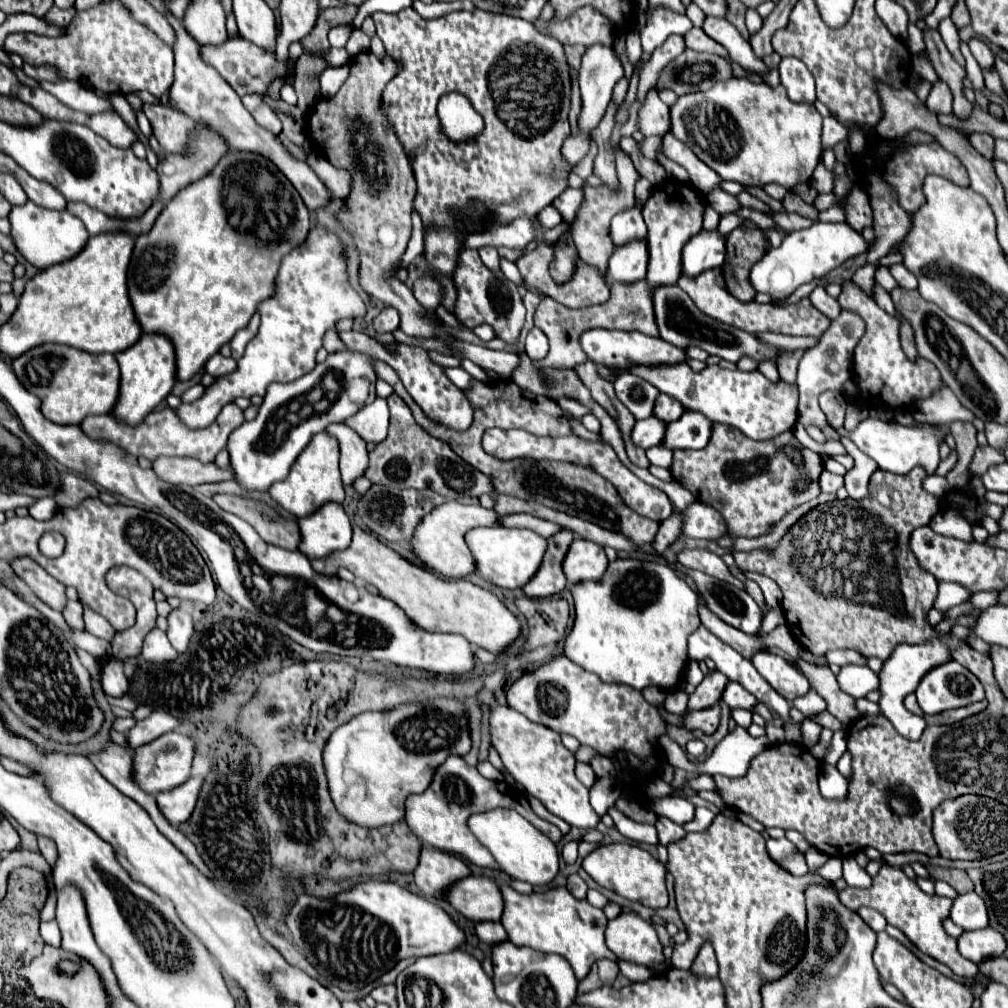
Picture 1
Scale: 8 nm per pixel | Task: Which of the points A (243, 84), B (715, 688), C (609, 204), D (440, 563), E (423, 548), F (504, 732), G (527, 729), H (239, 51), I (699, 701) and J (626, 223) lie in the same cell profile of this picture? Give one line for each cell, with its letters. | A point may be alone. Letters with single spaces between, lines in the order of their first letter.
A H
B I
C
D E
F G
J

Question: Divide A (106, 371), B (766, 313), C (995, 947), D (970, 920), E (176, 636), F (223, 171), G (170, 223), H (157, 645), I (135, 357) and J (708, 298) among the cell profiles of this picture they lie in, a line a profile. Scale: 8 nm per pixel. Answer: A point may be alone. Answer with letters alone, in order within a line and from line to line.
A
B J
C
D
E
F G
H
I

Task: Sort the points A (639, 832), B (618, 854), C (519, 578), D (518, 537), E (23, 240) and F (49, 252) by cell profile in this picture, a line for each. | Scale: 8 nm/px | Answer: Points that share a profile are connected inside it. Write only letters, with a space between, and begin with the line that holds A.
A
B
C D
E F

